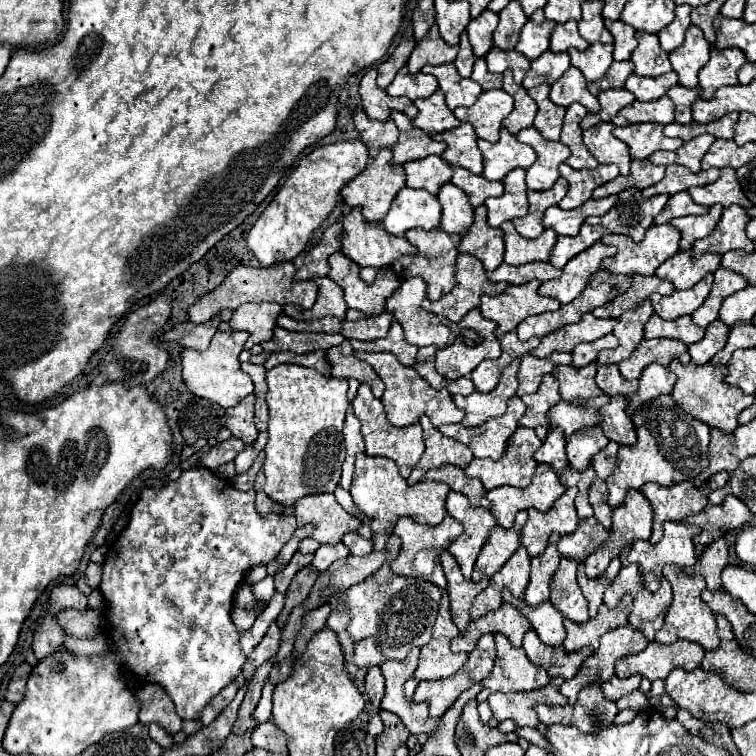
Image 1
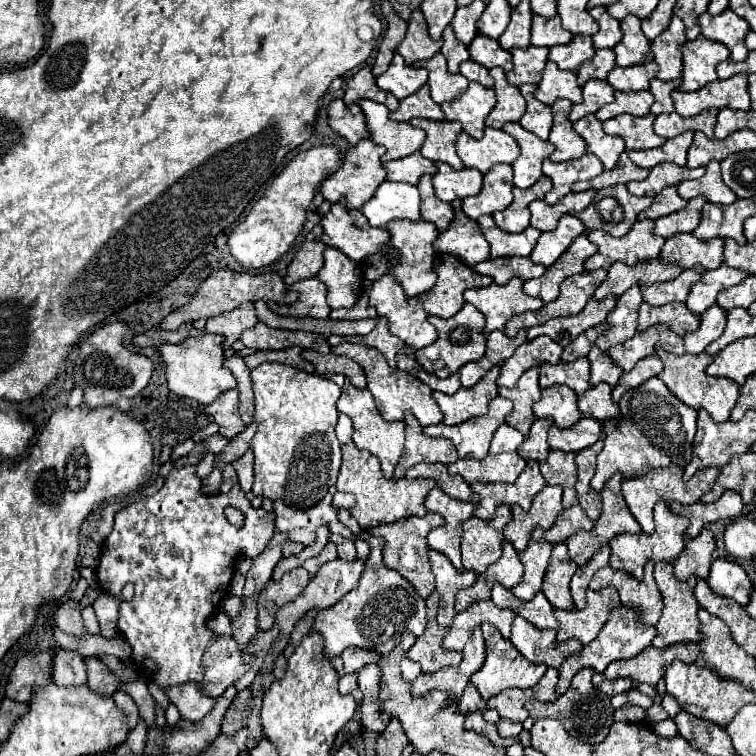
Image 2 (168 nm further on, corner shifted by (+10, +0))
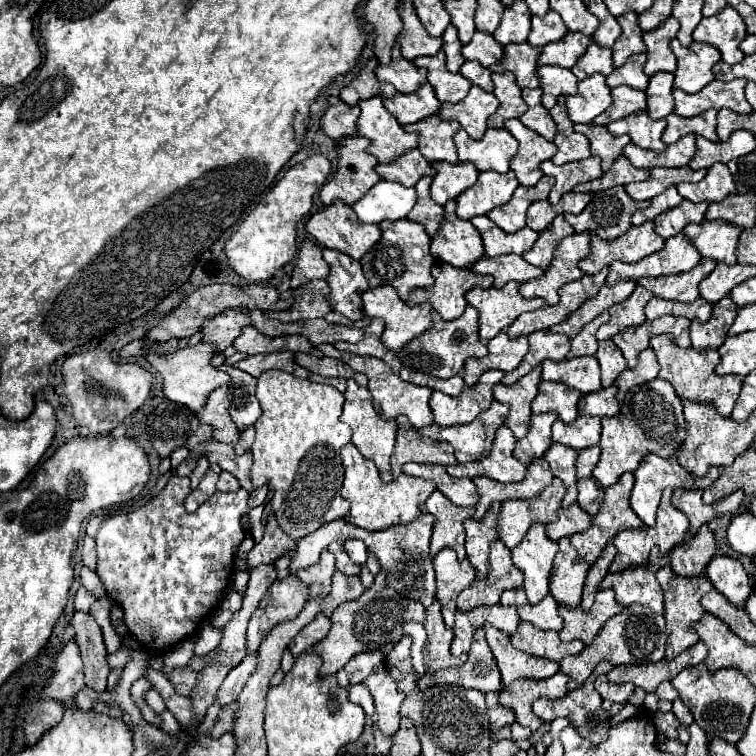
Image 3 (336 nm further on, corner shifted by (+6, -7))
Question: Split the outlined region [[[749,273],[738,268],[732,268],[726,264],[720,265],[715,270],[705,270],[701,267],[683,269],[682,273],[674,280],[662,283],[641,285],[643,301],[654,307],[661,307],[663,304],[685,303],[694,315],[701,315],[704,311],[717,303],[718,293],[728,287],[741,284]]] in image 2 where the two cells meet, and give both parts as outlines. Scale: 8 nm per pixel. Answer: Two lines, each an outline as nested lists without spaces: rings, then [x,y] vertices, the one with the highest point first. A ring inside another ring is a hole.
[[[726,264],[720,265],[715,270],[705,270],[700,280],[691,288],[685,304],[694,315],[701,315],[717,303],[718,293],[721,290],[741,284],[748,275],[749,273]]]
[[[687,268],[674,280],[662,283],[641,285],[643,301],[654,307],[663,304],[685,303],[693,285],[702,277],[703,268]]]

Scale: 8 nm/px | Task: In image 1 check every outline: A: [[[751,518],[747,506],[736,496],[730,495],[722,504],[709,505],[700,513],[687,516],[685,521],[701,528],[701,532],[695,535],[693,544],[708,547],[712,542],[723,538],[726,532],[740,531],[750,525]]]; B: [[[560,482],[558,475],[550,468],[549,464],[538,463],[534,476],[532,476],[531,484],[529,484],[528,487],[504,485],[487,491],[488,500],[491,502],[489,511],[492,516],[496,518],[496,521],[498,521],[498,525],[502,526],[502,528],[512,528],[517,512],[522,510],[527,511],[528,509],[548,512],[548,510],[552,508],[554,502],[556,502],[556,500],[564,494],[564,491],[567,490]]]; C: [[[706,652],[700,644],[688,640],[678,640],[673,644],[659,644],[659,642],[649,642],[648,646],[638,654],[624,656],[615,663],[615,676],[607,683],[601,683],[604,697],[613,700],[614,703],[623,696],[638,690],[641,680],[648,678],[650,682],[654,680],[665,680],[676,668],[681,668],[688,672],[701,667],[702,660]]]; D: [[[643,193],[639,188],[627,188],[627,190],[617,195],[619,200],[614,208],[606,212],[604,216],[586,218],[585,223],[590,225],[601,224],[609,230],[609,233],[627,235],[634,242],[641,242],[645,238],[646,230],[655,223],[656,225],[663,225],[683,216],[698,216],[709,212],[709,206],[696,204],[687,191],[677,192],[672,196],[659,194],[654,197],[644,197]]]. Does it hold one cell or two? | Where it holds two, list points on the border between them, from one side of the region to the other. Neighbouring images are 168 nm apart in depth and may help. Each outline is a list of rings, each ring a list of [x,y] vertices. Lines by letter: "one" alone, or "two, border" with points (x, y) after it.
A: one
B: one
C: two, border (615, 675), (627, 677), (638, 674), (642, 677)
D: two, border (670, 196), (663, 208), (653, 219), (655, 222)

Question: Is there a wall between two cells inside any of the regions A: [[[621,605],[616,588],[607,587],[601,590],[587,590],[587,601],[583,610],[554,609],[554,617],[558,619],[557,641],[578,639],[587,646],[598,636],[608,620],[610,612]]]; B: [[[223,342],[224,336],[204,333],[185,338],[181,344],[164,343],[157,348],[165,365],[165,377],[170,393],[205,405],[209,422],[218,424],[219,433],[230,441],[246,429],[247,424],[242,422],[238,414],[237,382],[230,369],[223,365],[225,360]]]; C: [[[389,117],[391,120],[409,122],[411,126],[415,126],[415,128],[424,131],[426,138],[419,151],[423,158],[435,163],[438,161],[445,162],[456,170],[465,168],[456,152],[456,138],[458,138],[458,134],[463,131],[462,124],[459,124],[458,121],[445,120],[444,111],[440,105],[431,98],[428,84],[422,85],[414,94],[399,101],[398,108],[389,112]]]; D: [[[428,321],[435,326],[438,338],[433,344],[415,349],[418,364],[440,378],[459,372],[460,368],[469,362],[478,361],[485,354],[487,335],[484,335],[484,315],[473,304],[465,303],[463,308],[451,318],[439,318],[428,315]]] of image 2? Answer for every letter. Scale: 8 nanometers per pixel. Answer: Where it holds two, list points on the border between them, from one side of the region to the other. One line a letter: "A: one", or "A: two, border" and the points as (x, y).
A: one
B: two, border (235, 388), (227, 389), (205, 405)
C: two, border (444, 119), (434, 120), (425, 117), (414, 117), (408, 121)
D: one

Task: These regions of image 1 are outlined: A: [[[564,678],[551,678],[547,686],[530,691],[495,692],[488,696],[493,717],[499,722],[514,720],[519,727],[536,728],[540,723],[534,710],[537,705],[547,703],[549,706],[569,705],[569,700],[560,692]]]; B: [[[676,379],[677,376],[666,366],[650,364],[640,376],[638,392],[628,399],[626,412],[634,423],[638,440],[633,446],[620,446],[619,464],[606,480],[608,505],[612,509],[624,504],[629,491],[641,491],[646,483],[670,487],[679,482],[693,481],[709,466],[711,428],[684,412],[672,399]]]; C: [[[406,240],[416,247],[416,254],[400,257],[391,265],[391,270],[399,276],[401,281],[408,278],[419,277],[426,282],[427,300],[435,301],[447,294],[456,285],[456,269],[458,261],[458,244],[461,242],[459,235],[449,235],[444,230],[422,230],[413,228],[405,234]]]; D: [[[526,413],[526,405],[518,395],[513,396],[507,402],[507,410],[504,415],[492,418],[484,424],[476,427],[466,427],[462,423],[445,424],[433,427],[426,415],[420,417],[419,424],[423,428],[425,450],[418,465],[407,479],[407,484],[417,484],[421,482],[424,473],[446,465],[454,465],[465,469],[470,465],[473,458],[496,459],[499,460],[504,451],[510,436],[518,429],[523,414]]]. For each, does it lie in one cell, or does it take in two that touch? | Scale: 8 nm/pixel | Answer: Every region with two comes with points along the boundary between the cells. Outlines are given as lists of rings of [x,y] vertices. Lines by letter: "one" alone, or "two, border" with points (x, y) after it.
A: one
B: two, border (670, 395), (663, 394), (642, 403), (630, 416)
C: one
D: two, border (436, 428), (444, 435), (461, 441), (475, 457)

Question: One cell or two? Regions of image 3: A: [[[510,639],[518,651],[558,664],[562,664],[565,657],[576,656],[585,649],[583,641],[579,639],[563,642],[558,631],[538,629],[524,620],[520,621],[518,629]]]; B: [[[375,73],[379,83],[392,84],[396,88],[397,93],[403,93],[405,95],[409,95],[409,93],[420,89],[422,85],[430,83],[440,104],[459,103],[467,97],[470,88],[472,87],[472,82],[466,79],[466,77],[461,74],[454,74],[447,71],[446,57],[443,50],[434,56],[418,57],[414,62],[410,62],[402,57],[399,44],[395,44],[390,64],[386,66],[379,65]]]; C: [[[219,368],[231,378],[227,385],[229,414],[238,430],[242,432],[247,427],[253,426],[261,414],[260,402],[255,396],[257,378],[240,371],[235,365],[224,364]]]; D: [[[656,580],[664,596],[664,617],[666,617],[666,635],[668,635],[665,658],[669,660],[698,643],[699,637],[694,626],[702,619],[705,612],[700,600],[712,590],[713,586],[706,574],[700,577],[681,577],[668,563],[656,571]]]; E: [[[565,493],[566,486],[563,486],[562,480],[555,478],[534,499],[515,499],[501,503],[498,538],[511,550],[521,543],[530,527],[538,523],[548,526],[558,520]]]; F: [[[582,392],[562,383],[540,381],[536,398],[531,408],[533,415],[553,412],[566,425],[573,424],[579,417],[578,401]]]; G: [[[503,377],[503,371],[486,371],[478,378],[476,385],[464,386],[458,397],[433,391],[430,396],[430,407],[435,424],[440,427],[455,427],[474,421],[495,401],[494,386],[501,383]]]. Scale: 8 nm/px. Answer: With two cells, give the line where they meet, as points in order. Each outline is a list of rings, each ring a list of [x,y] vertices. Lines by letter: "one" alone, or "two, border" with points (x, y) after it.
A: one
B: two, border (413, 62), (426, 70), (427, 82)
C: one
D: one
E: one
F: one
G: one

